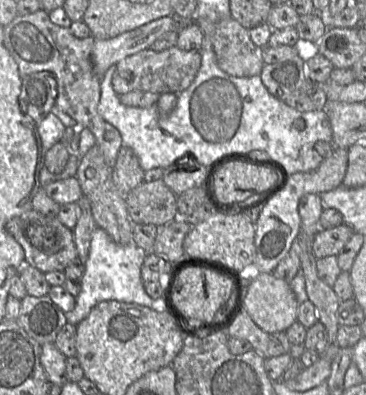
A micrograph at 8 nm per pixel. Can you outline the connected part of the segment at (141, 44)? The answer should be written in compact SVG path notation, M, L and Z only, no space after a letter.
M174 16L163 17L110 39L95 39L91 53L94 72L102 78L108 68L146 50L163 34L175 29Z

